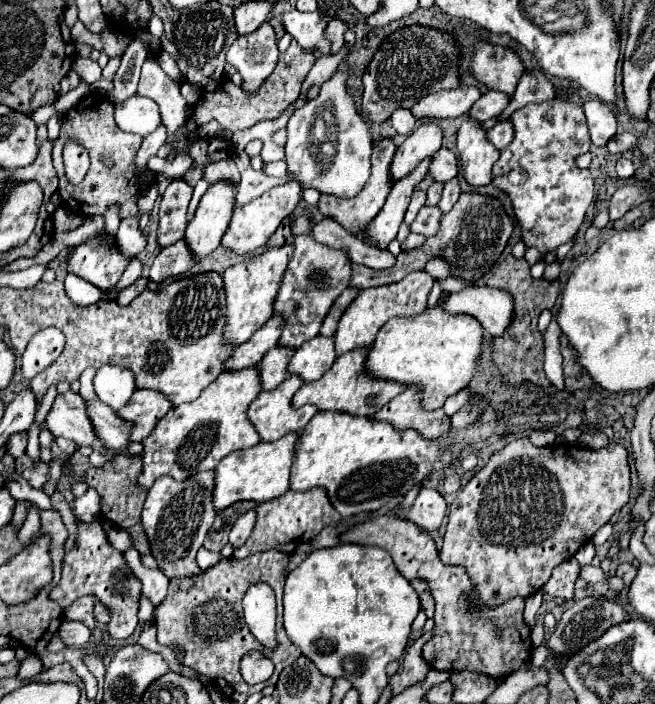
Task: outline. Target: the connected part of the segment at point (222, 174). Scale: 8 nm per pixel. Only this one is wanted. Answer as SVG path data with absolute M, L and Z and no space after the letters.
M220 159L220 161L208 163L208 165L204 167L202 179L206 179L208 183L224 181L224 179L230 179L230 181L238 183L238 181L240 181L240 173L238 173L238 167L236 167L234 159Z

